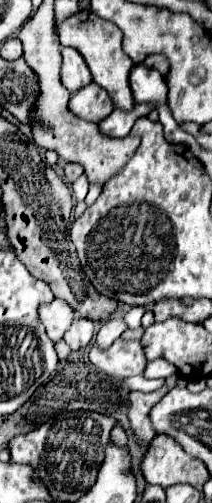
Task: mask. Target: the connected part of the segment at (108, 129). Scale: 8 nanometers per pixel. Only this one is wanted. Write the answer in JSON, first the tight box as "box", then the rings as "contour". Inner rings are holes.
{"box":[98,104,154,138],"contour":[[[136,104],[132,112],[124,112],[124,110],[114,110],[108,118],[100,120],[98,122],[98,128],[104,136],[110,136],[110,138],[124,138],[130,134],[134,122],[140,118],[140,116],[146,116],[154,106],[152,104]]]}

